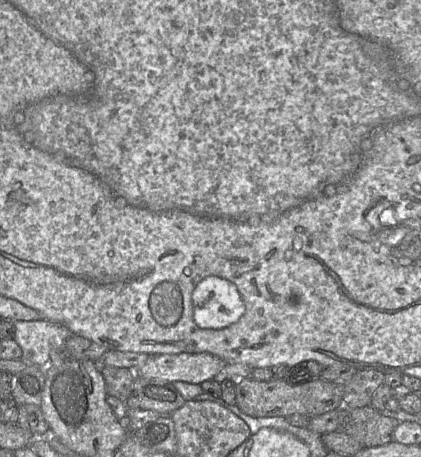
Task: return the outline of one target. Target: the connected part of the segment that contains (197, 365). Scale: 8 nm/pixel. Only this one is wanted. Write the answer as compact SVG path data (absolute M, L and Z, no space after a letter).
M177 353L150 355L148 361L135 370L137 376L153 378L162 381L176 382L183 381L192 384L201 384L204 381L214 379L224 368L226 362L211 353Z

